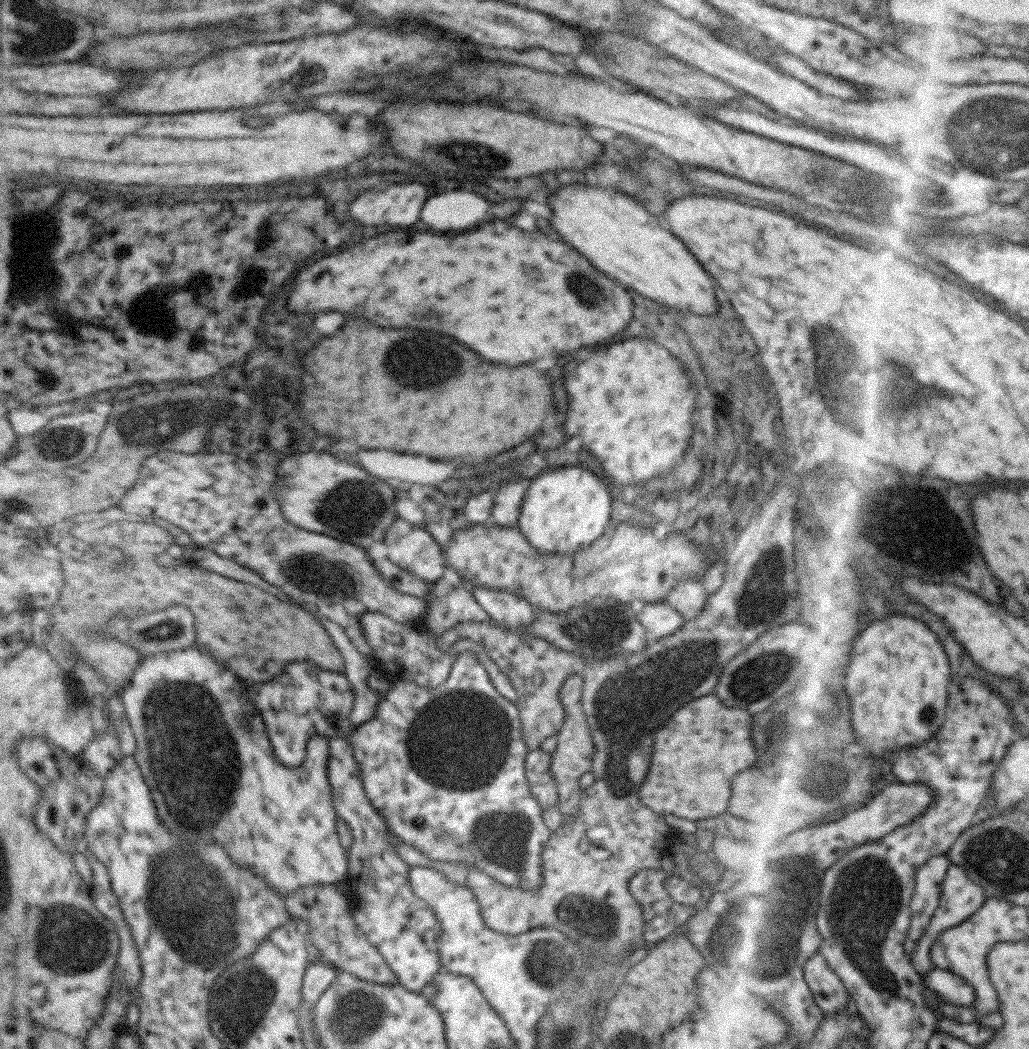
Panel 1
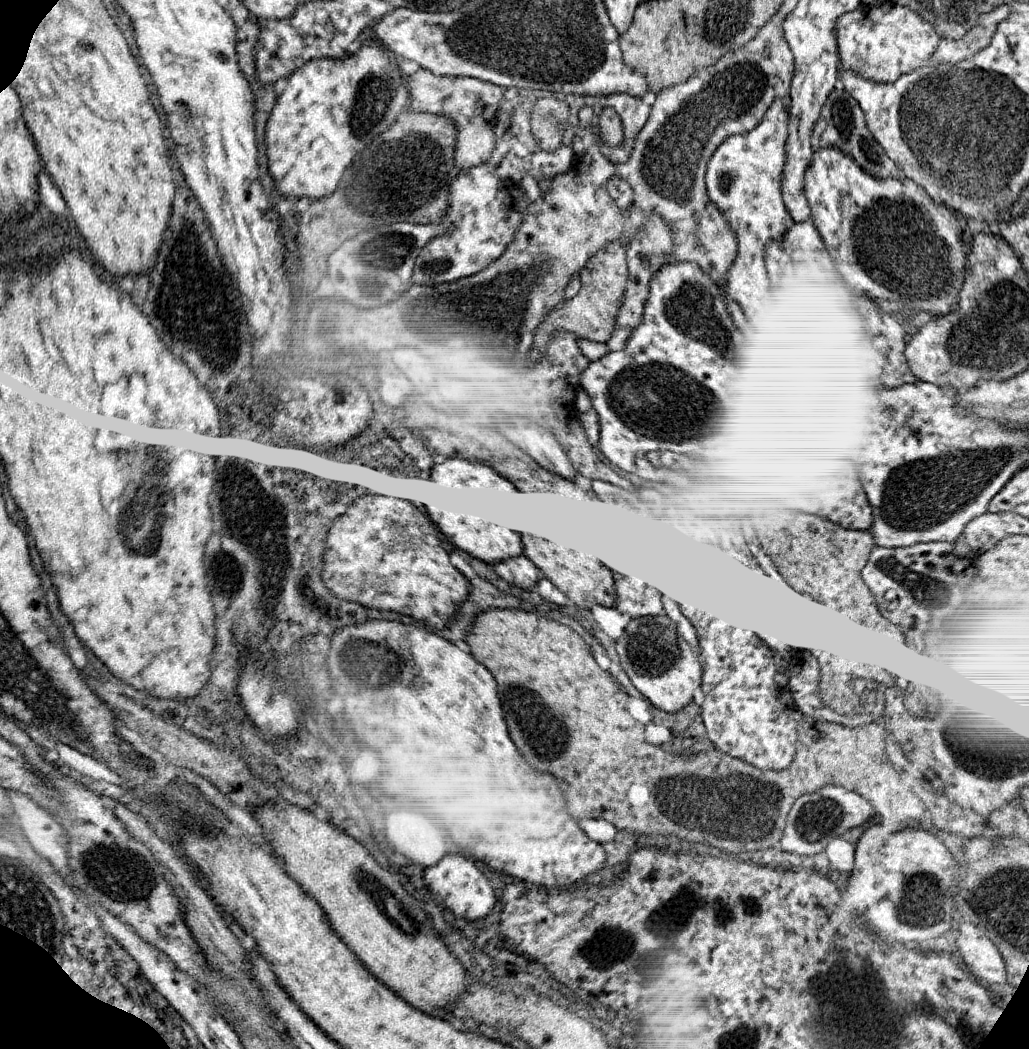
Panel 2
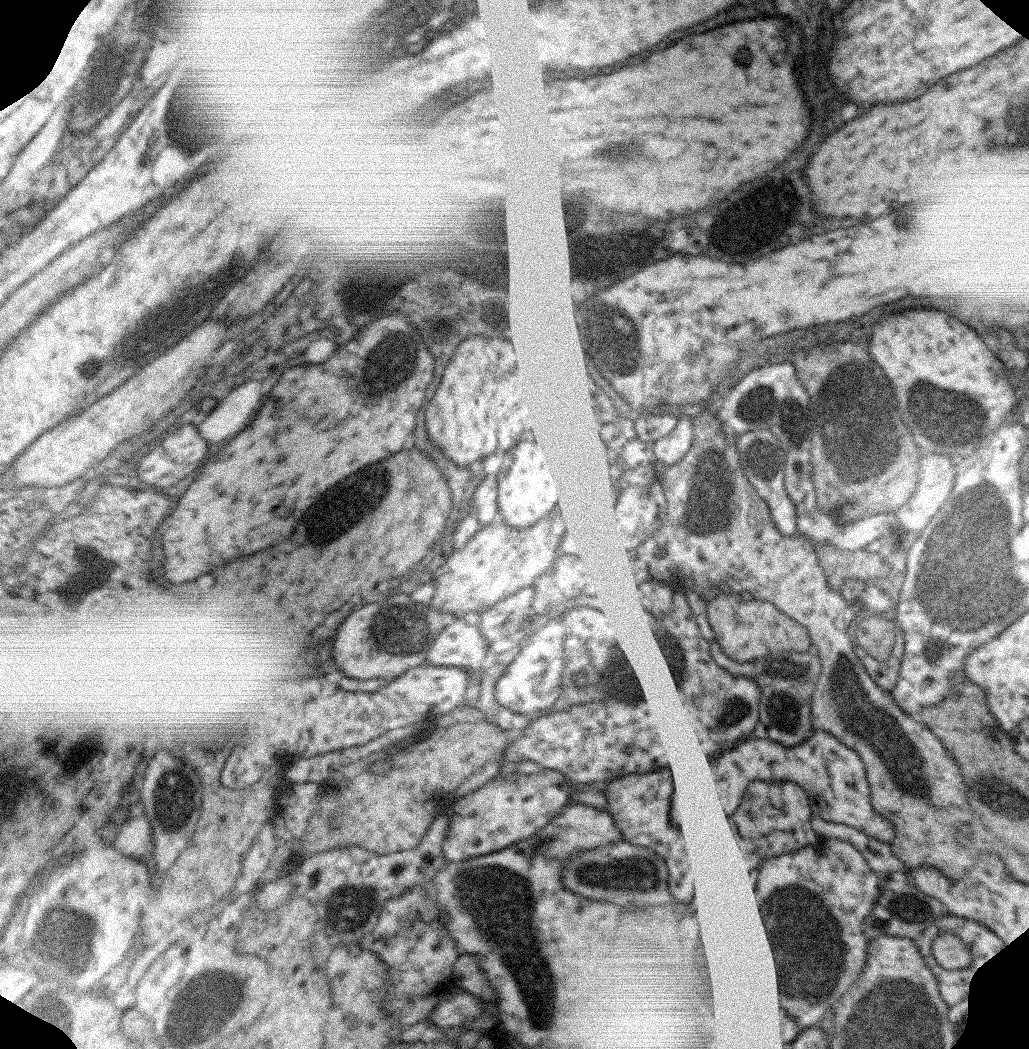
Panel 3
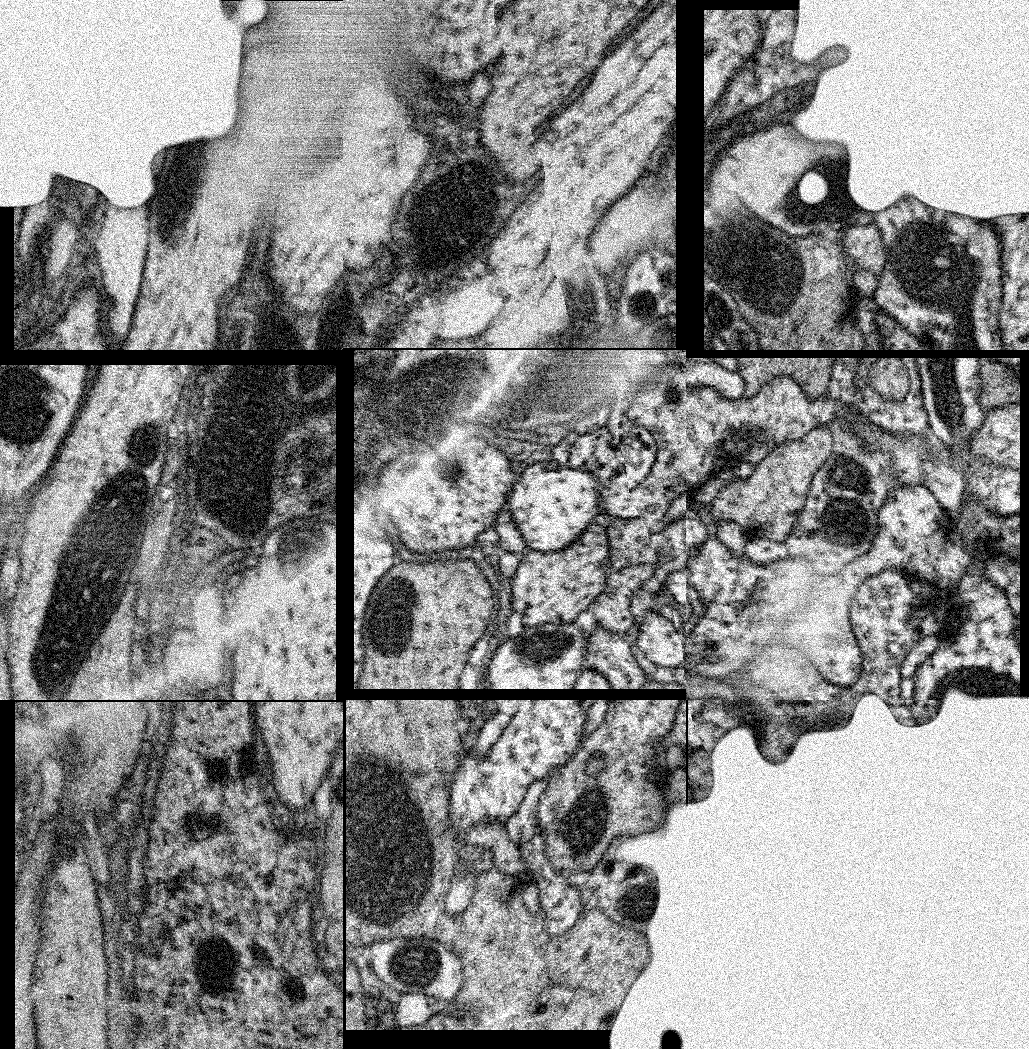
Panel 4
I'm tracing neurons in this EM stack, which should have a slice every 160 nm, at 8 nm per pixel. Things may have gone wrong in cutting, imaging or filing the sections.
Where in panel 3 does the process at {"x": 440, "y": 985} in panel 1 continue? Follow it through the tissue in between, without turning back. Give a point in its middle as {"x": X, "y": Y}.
{"x": 1021, "y": 914}

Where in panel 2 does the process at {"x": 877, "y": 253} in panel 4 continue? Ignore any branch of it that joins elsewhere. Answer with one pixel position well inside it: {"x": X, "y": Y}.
{"x": 472, "y": 102}

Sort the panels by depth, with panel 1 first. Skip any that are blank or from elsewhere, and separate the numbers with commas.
1, 2, 3, 4

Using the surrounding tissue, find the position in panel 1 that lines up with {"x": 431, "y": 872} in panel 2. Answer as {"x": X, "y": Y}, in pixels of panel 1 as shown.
{"x": 416, "y": 201}

